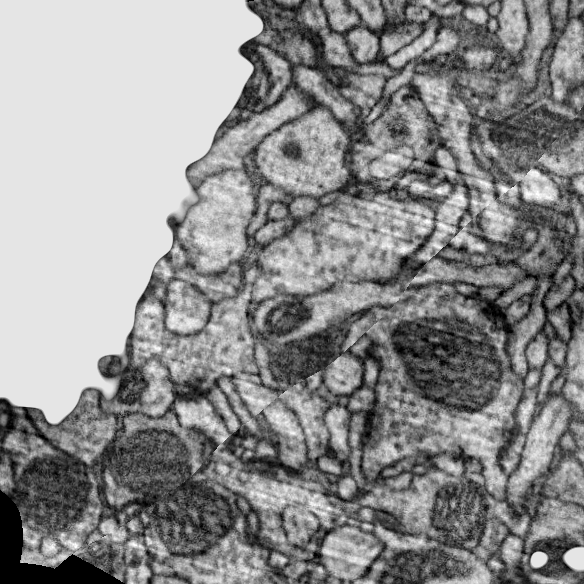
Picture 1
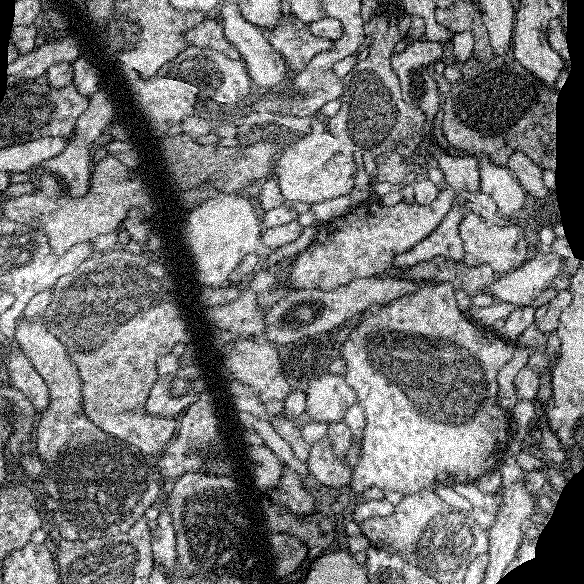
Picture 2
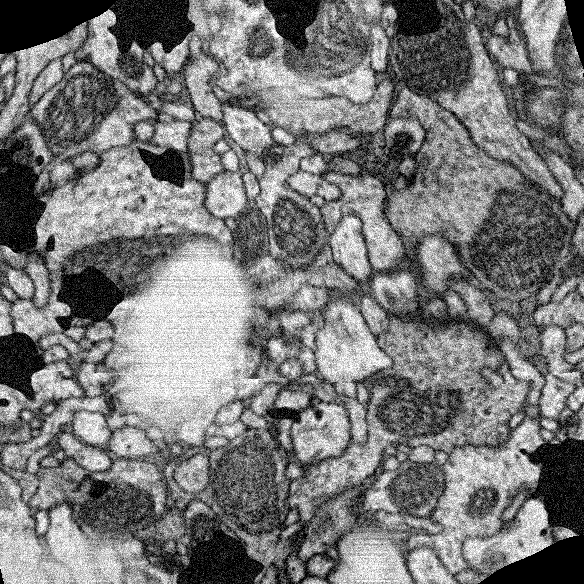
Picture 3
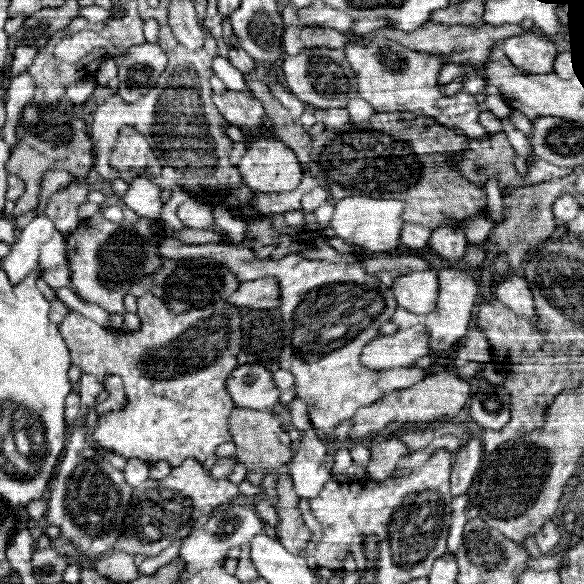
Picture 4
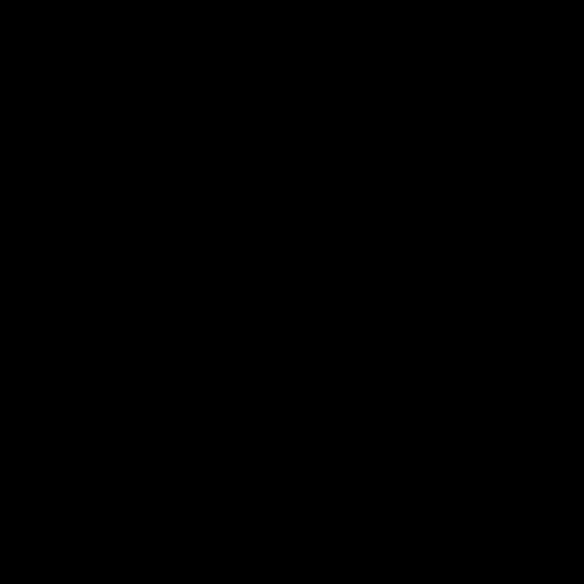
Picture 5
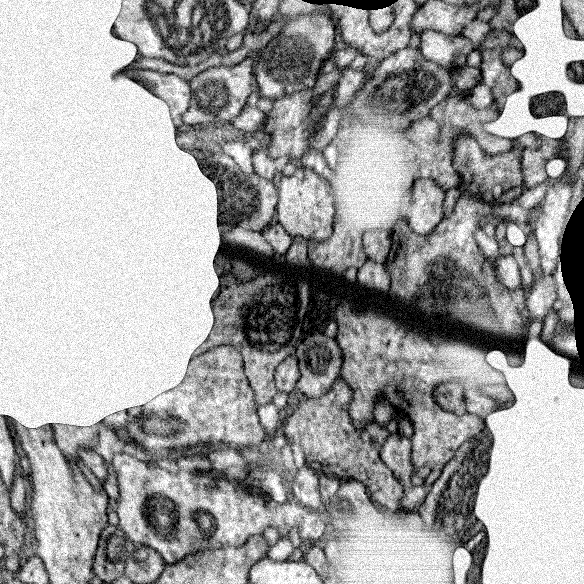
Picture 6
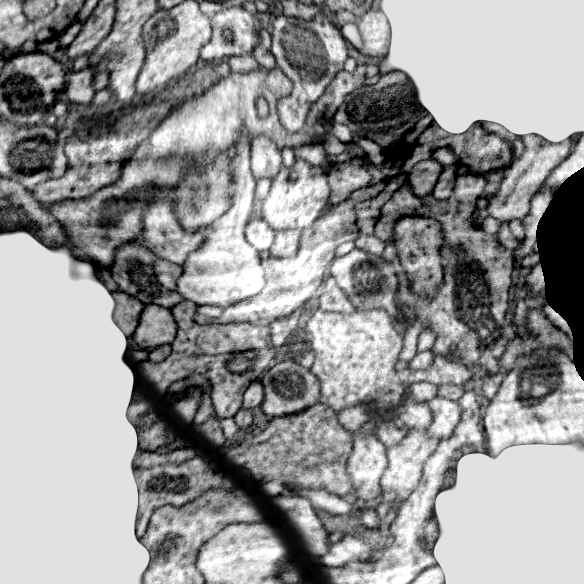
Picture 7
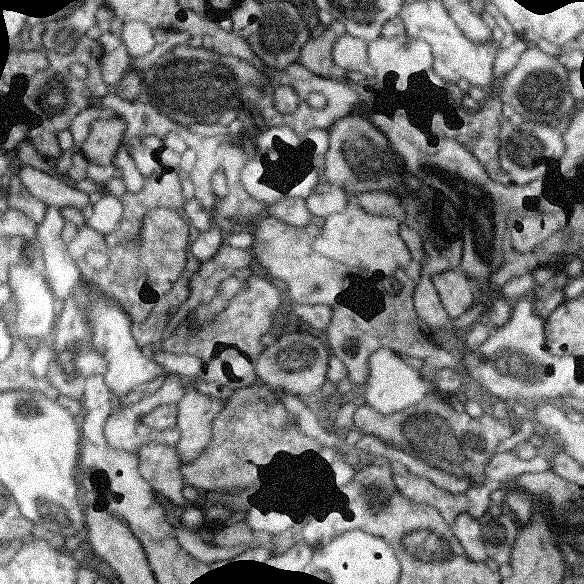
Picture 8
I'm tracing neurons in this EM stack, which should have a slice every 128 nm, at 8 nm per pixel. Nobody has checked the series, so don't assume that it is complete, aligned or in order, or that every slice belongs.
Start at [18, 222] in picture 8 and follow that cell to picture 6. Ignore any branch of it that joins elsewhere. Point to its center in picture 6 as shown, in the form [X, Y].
[543, 295]

